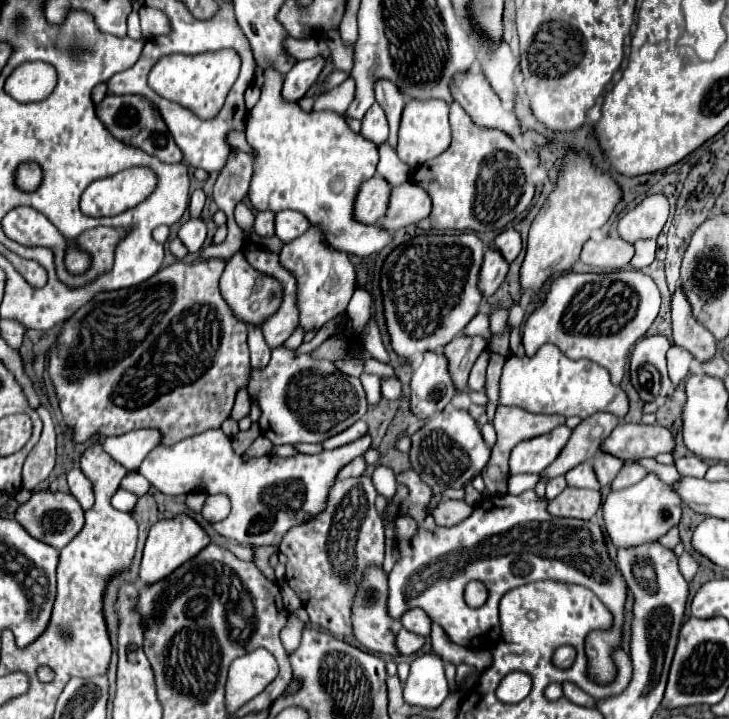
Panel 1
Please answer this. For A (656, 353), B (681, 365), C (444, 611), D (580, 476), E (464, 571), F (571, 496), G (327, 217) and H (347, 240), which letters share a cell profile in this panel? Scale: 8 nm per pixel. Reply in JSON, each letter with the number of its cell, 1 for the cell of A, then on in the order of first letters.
{"A":1,"B":2,"C":3,"D":4,"E":3,"F":5,"G":6,"H":6}

